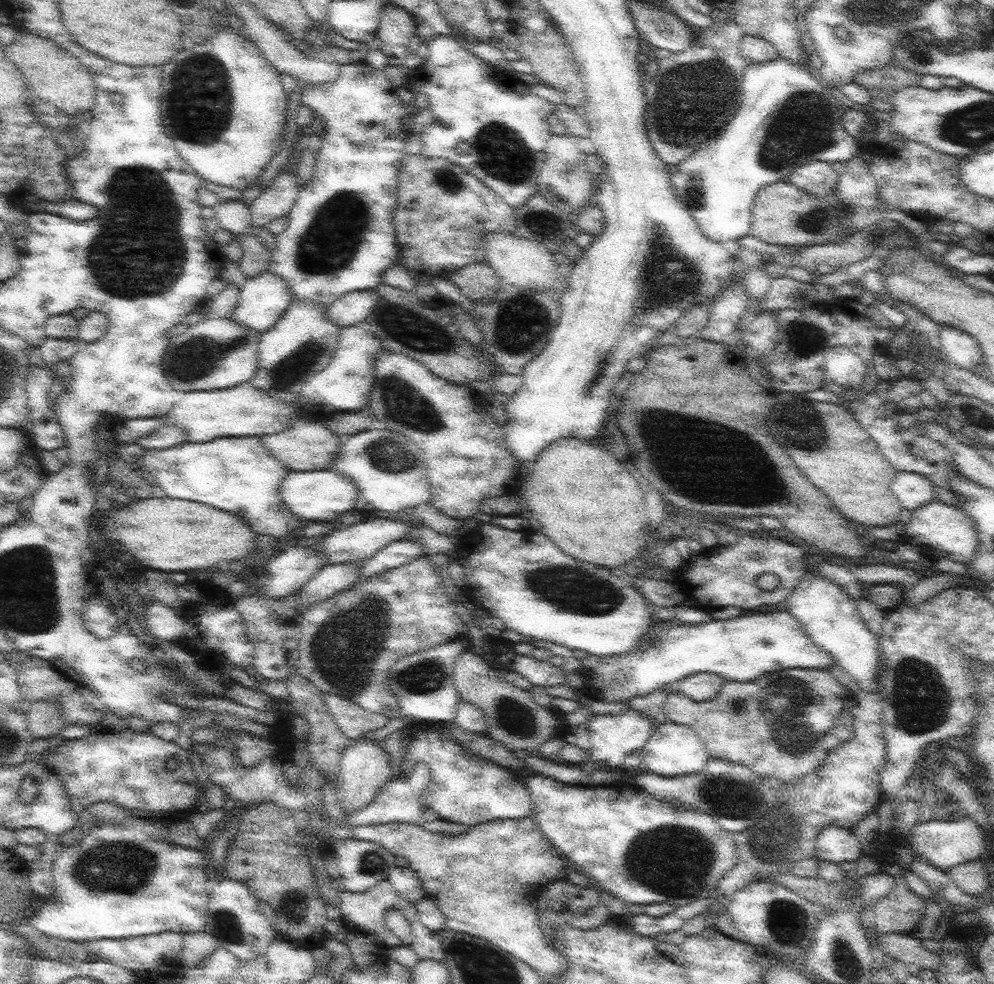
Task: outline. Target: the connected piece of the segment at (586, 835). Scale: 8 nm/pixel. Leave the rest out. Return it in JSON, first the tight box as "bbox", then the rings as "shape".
{"bbox":[525,774,739,908],"shape":[[[543,774],[529,776],[525,780],[525,784],[527,784],[527,790],[529,790],[531,800],[533,800],[533,820],[537,822],[539,830],[543,832],[543,838],[553,844],[553,848],[567,860],[567,864],[579,866],[605,892],[613,894],[615,898],[619,898],[627,906],[637,906],[637,904],[647,906],[647,904],[653,904],[653,902],[671,902],[671,906],[675,906],[675,908],[677,906],[687,906],[695,898],[707,898],[711,890],[719,888],[719,882],[723,880],[723,876],[729,874],[731,868],[737,864],[739,854],[737,854],[733,834],[723,830],[711,814],[705,814],[701,810],[685,810],[685,806],[677,806],[675,802],[661,802],[661,800],[653,798],[651,794],[647,794],[641,786],[619,786],[619,784],[615,784],[615,786],[571,786],[571,784],[561,784],[555,778],[549,778],[549,776],[543,776]]]}

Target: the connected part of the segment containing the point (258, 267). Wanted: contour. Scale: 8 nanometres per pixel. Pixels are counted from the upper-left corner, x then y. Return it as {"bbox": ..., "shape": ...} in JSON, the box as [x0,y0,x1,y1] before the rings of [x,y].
{"bbox":[237,232,271,278],"shape":[[[251,232],[249,236],[237,236],[237,240],[243,248],[243,256],[239,260],[241,274],[245,278],[253,278],[253,276],[265,272],[271,262],[271,250],[265,248],[261,238]]]}

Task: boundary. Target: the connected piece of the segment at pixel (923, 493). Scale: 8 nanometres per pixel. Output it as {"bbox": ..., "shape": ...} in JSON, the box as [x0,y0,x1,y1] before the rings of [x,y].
{"bbox":[891,472,935,510],"shape":[[[897,472],[895,480],[891,482],[893,496],[901,504],[903,510],[917,510],[935,500],[935,486],[931,478],[915,474],[915,472]]]}

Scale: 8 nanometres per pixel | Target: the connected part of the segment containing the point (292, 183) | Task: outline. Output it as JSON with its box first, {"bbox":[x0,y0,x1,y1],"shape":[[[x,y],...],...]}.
{"bbox":[249,172,301,228],"shape":[[[281,172],[267,190],[259,194],[259,198],[249,206],[251,210],[251,226],[263,228],[273,220],[287,216],[293,208],[301,190],[301,180],[293,172]]]}

